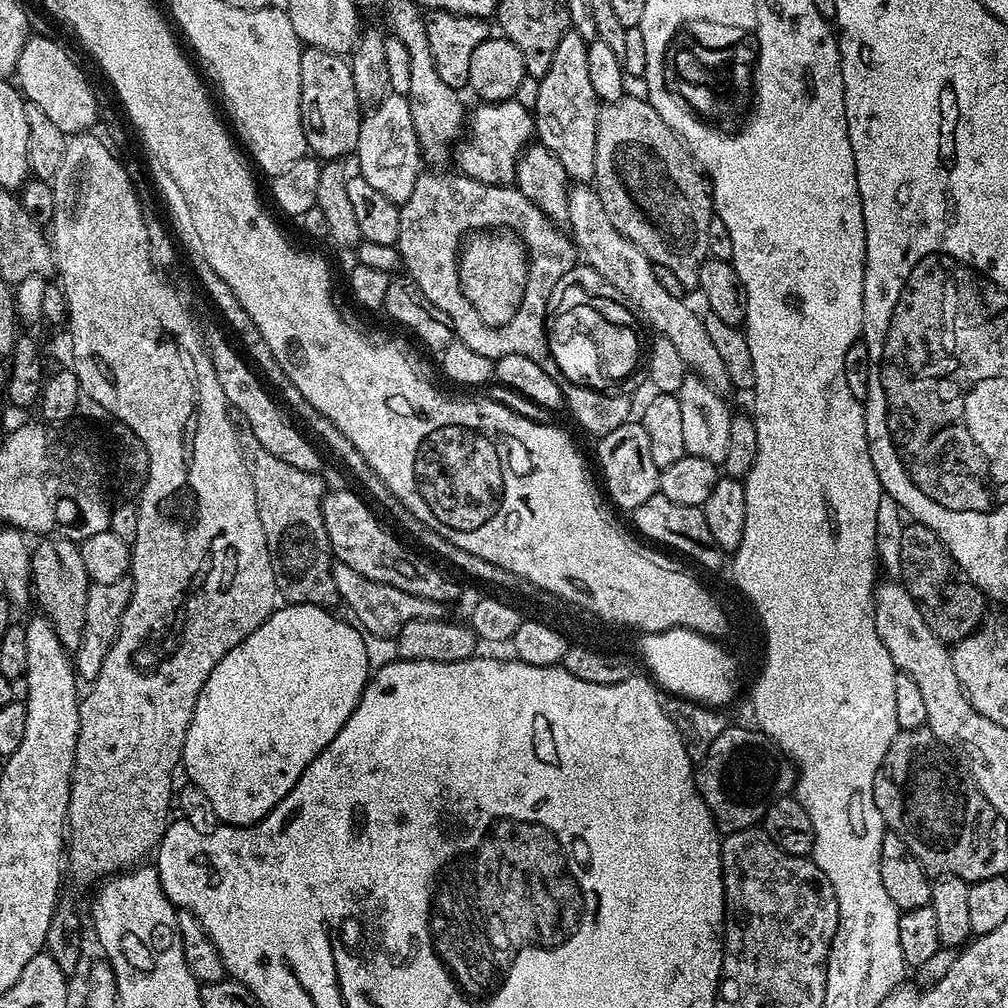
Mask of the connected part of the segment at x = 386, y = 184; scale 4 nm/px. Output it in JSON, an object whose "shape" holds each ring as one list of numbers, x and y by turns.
{"shape":[[389,94,382,98,382,102,369,107,363,113,358,130,358,146,354,153,355,160,360,167,357,168,359,176,366,178,366,182,370,182,374,190,379,190,383,196,390,198,390,202,399,206,406,202,406,198,410,198,410,193,414,191,414,182,418,182,422,171,422,153,418,134,414,130,414,118,410,114,410,102,407,96]]}

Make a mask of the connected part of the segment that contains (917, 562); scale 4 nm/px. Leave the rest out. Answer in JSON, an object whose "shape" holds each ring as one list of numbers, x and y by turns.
{"shape":[[915,522,905,523,902,530,902,570,899,579,904,589,914,598,926,626,945,642,964,640,980,627,986,615,986,597,978,586,958,566,950,550,926,526]]}

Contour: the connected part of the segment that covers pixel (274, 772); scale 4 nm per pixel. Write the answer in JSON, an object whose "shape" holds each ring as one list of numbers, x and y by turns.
{"shape":[[285,603,210,670,186,730,182,772,206,794,221,825,251,826,270,814,354,714,370,675,366,646,362,646,362,631,355,623,347,624,330,613,317,604]]}

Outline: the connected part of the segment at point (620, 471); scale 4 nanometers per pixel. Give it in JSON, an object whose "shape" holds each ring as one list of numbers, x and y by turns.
{"shape":[[629,422,610,430,610,434,599,437,596,448,596,460,600,463,600,472,604,475,604,484,608,487,608,496,620,508,631,510,642,506,646,498,657,495,660,490,660,468,654,466,654,457,650,455,650,438,643,423]]}

